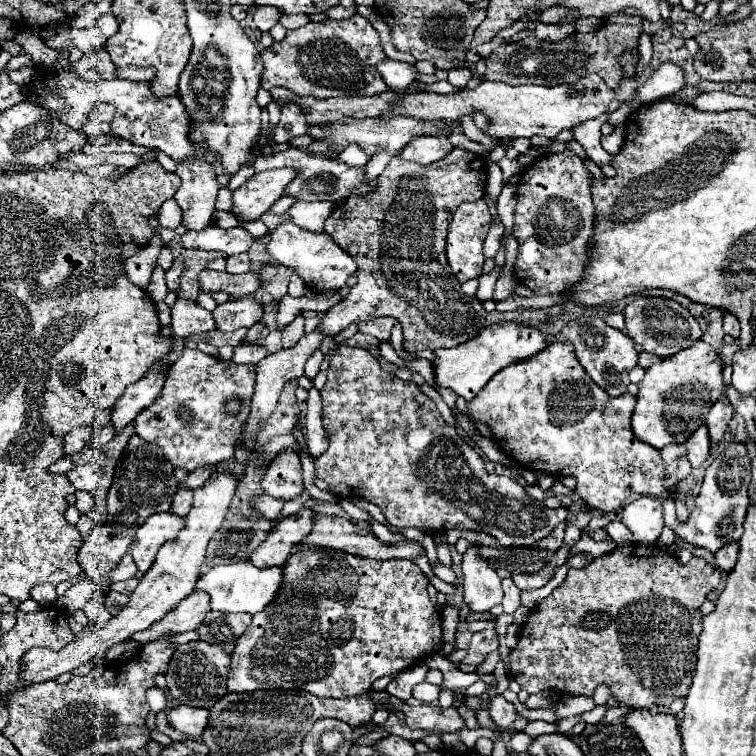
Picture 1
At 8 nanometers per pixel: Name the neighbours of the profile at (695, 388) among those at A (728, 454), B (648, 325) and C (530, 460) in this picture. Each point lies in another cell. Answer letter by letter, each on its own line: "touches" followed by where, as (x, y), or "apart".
A: apart
B: touches (680, 350)
C: touches (633, 431)

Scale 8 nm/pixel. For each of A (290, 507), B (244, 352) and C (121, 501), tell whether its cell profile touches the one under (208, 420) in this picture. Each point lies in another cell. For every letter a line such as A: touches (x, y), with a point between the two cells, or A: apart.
A: apart
B: touches (242, 363)
C: touches (156, 445)

